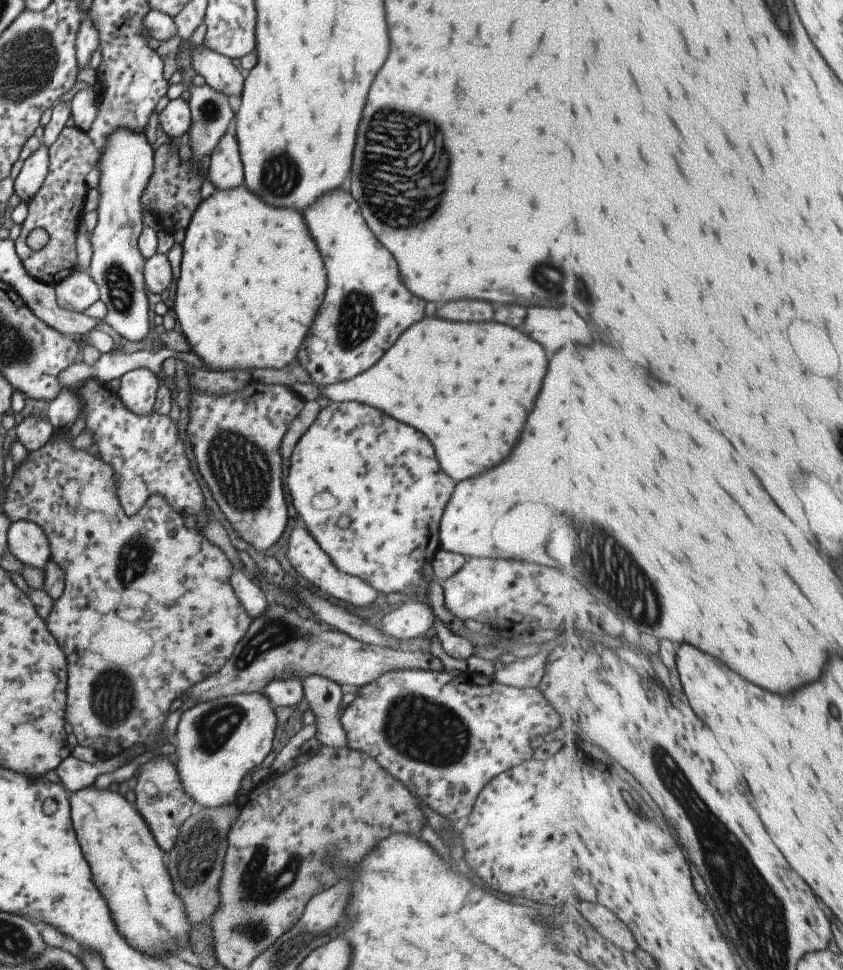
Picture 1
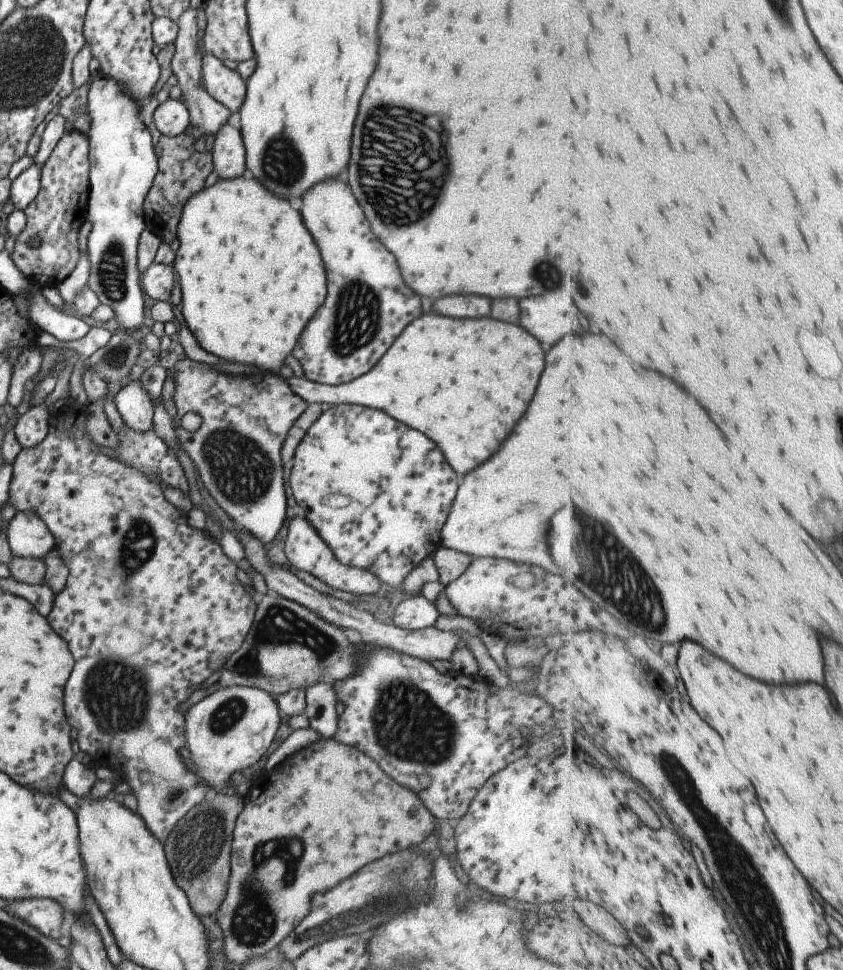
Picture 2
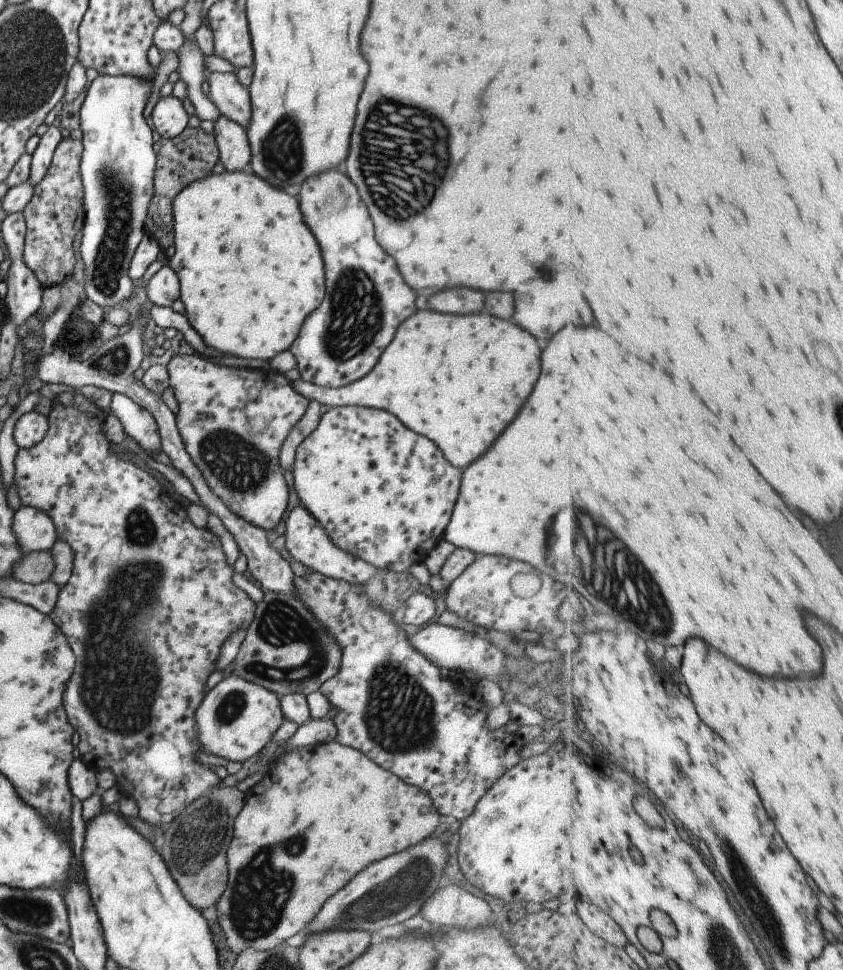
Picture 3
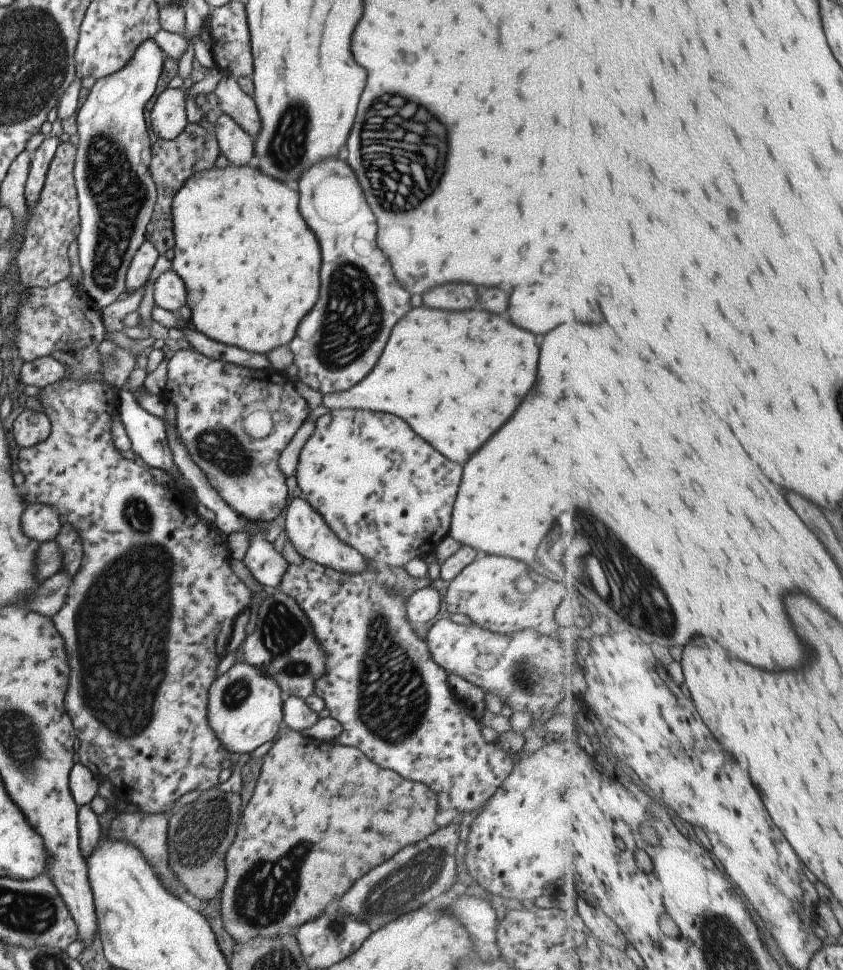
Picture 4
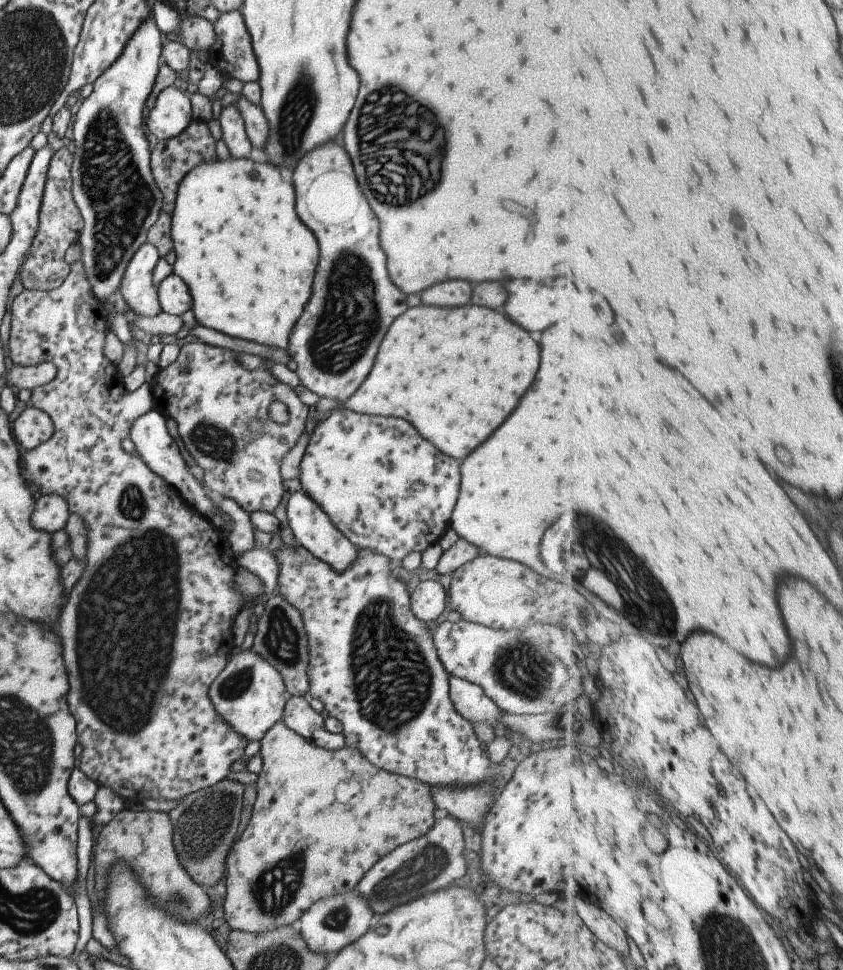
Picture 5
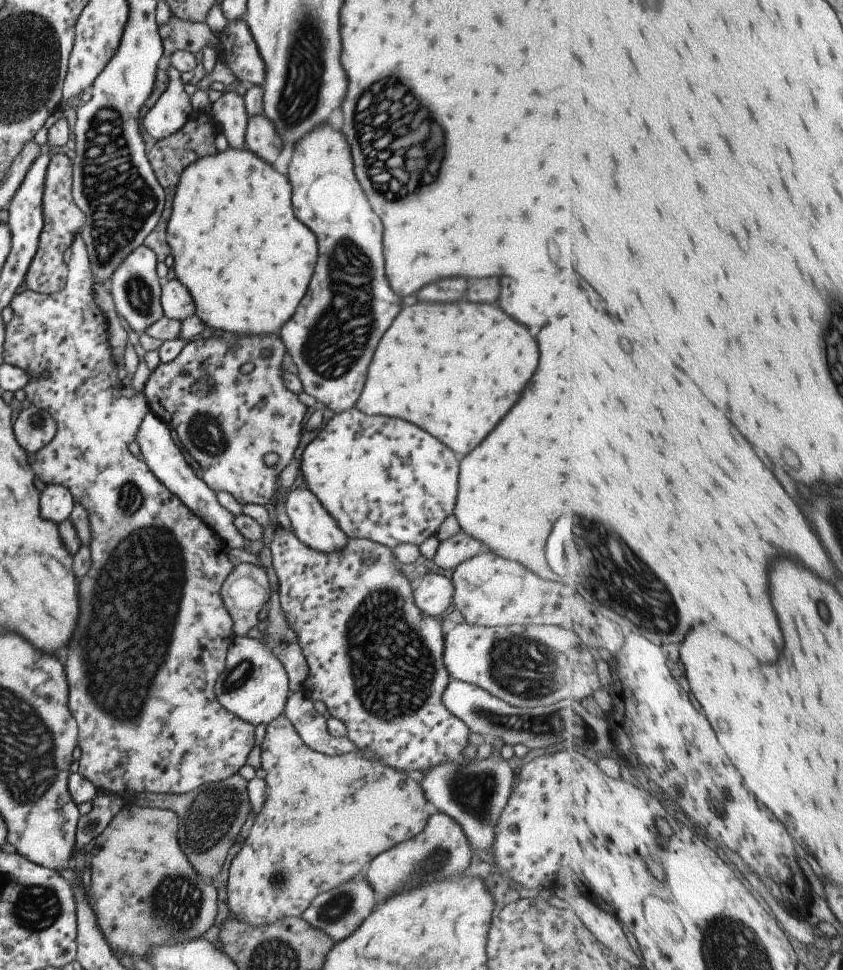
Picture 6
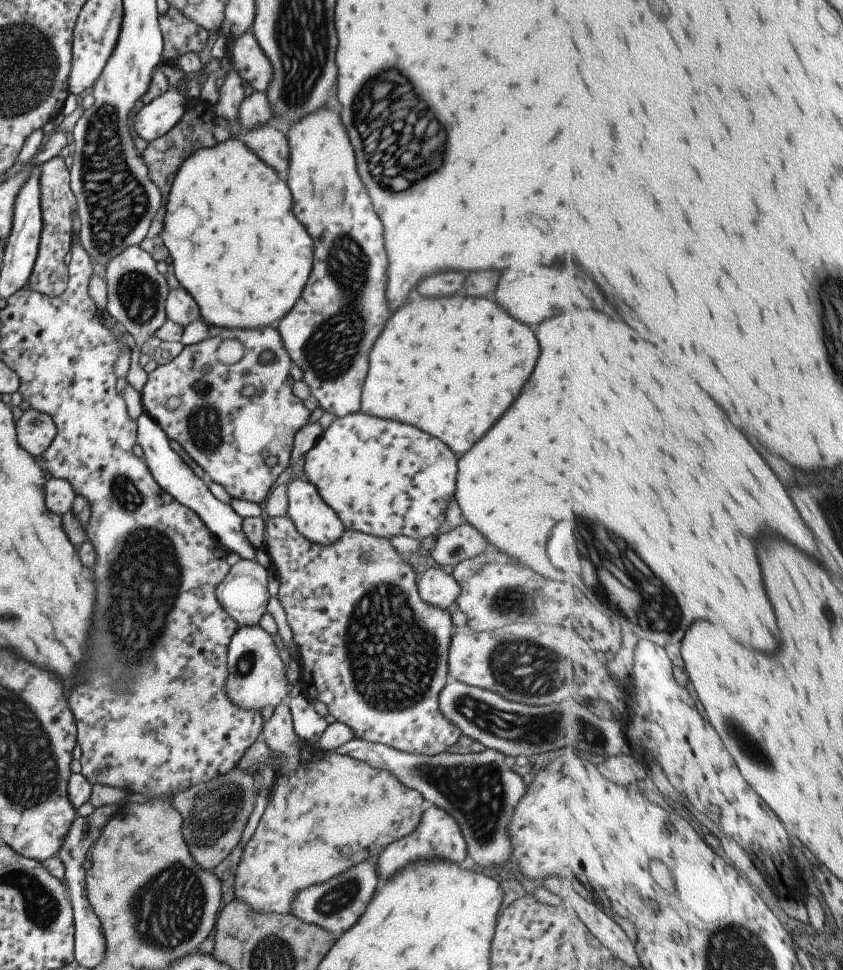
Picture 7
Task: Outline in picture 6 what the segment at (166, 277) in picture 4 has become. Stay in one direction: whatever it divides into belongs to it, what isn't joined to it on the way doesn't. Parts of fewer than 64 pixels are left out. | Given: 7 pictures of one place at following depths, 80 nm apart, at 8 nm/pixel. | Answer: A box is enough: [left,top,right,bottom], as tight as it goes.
[160,278,194,320]

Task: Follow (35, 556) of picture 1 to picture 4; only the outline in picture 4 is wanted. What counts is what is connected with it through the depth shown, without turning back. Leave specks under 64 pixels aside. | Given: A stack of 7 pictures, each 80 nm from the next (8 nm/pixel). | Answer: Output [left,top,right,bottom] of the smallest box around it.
[21,504,60,544]

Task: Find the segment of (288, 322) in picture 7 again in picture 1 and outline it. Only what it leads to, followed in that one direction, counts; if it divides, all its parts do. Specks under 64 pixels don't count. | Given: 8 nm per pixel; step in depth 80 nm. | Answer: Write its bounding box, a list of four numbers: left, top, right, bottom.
[296,190,425,385]

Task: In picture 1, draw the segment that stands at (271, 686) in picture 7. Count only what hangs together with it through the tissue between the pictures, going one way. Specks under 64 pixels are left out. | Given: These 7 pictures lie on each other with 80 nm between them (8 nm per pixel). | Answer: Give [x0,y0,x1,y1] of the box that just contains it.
[173,694,277,809]

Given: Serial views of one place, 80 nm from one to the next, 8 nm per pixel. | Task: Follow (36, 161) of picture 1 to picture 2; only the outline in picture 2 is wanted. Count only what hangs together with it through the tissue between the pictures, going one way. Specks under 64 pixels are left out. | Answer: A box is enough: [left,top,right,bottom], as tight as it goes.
[7,163,40,211]

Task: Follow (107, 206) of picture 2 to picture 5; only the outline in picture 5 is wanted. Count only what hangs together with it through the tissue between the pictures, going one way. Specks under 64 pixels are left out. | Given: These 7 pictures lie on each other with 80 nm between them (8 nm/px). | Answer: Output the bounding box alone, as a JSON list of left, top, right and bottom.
[70,13,163,304]

